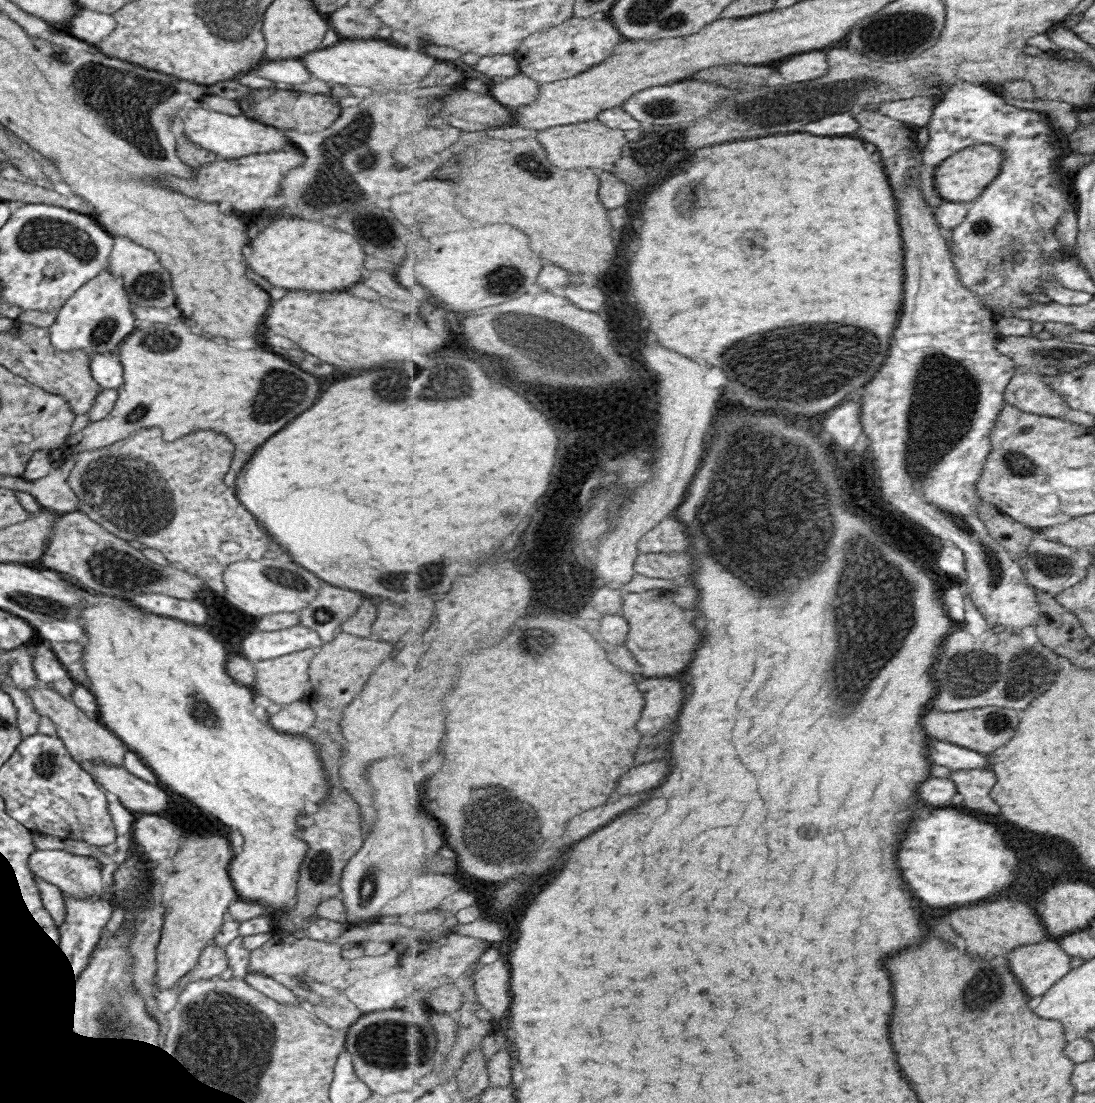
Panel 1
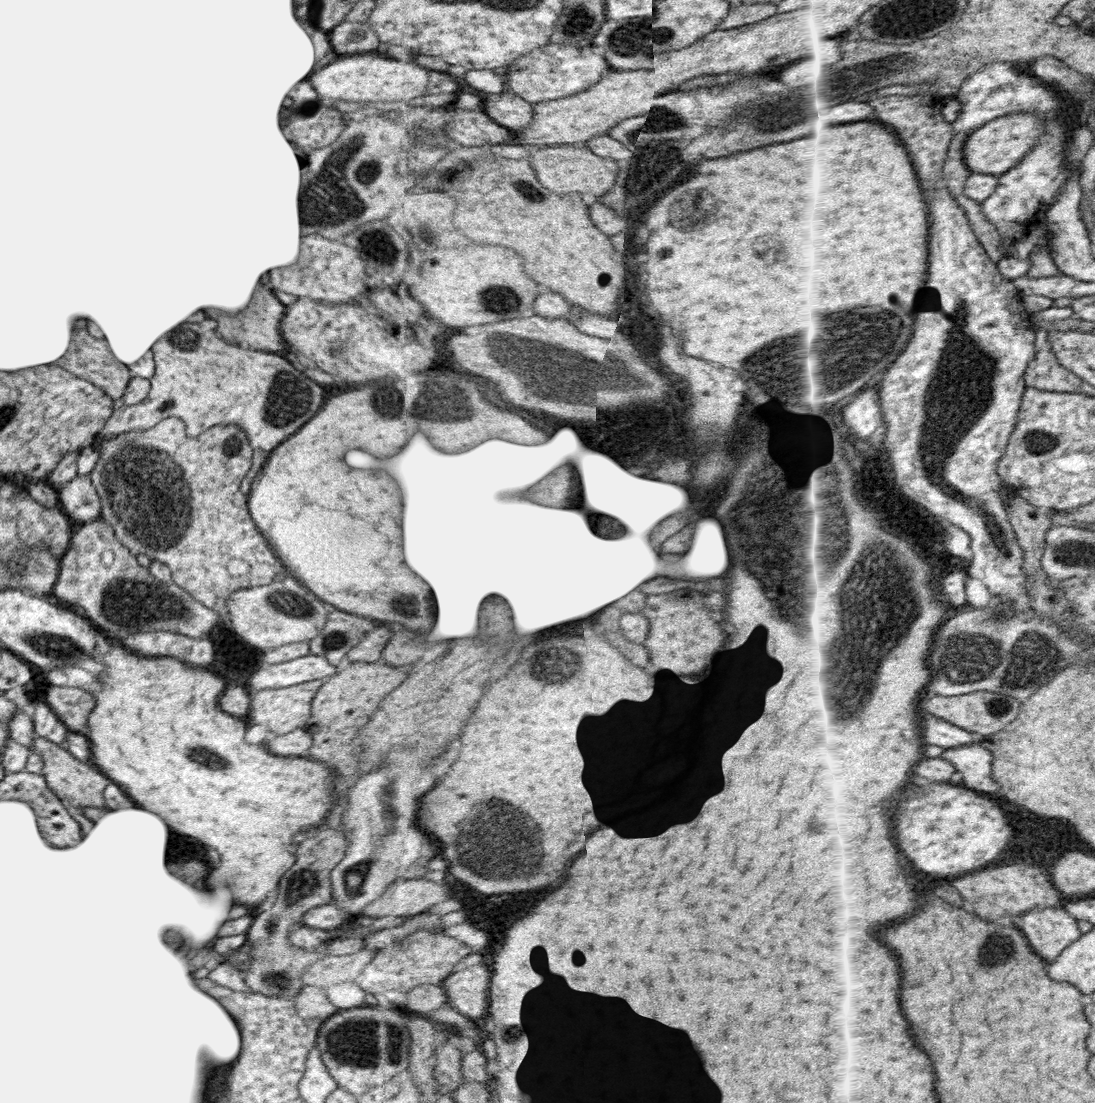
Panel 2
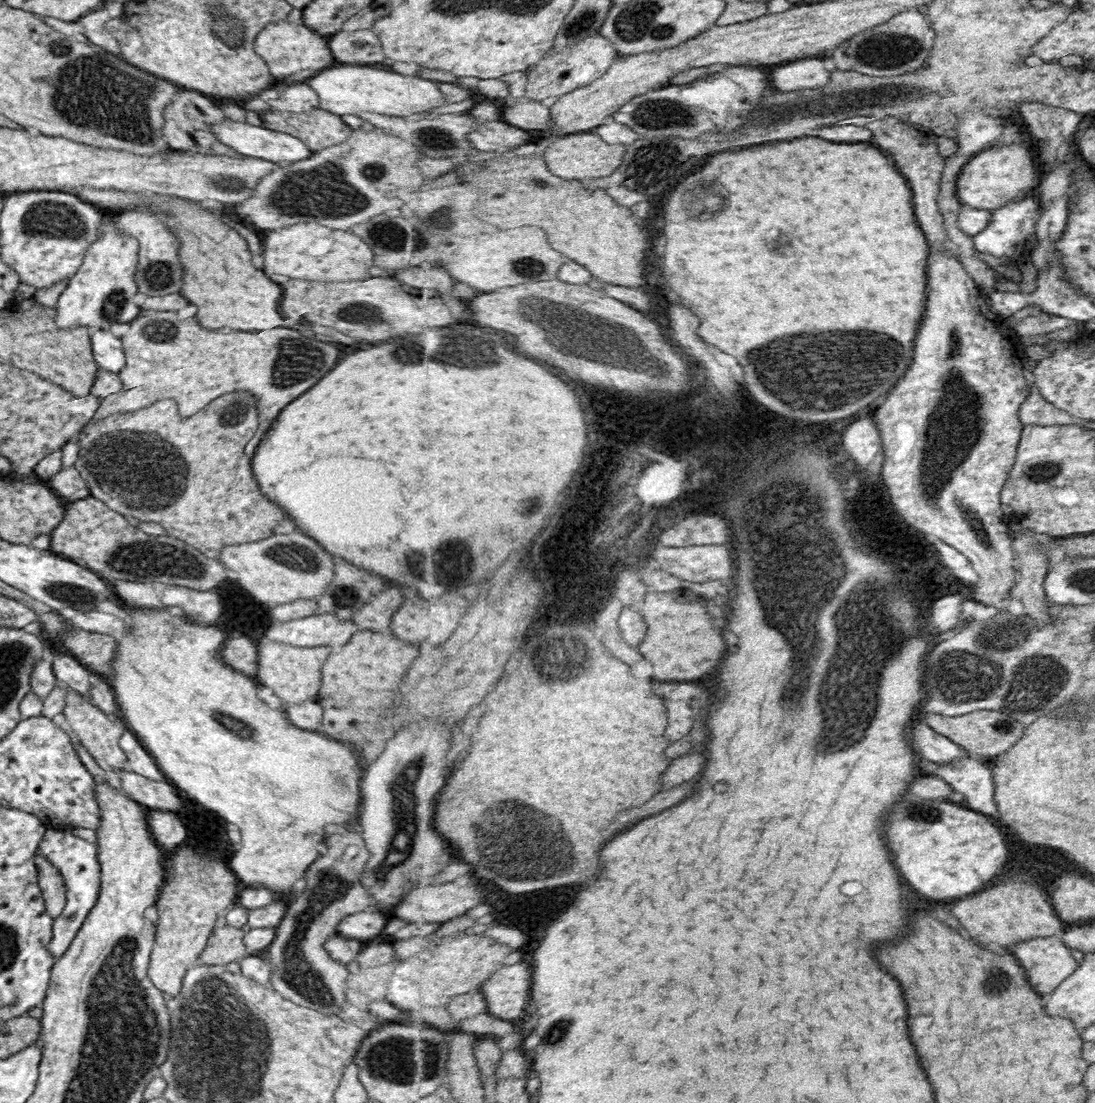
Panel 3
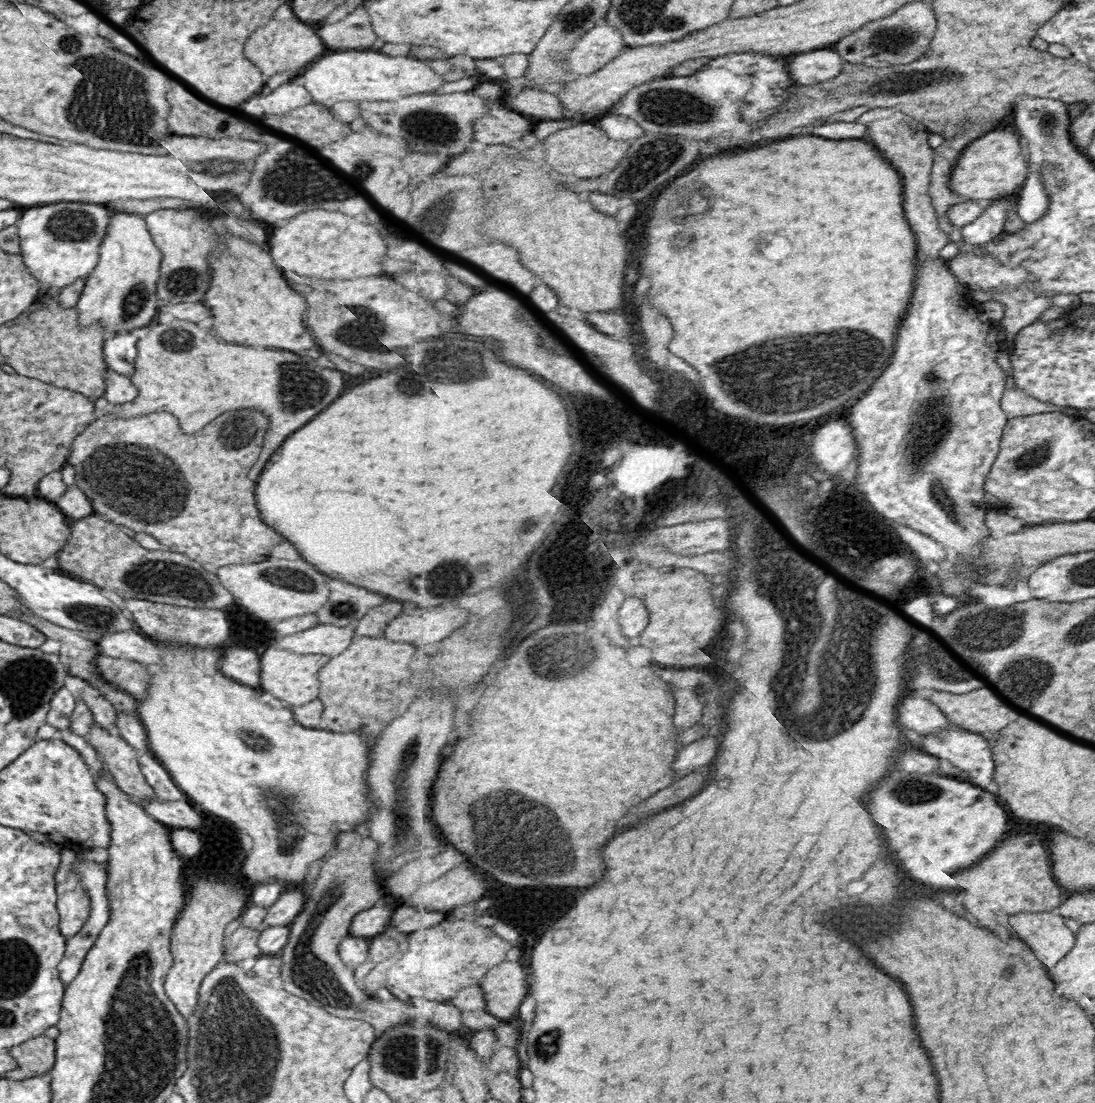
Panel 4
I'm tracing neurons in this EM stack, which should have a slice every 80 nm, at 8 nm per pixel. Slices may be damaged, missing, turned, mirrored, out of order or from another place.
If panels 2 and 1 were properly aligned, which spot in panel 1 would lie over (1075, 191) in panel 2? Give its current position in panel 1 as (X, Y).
(1053, 218)

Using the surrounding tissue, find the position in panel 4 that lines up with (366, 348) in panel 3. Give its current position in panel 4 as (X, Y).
(368, 377)

